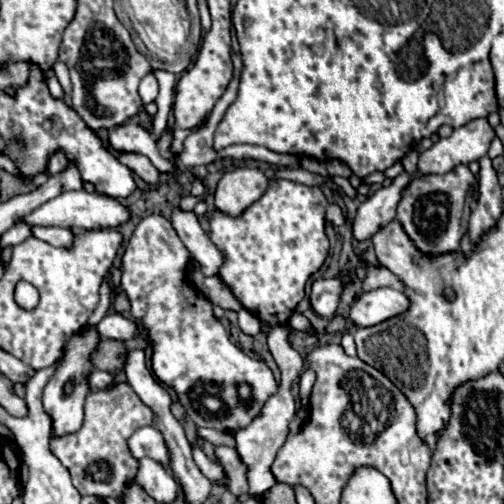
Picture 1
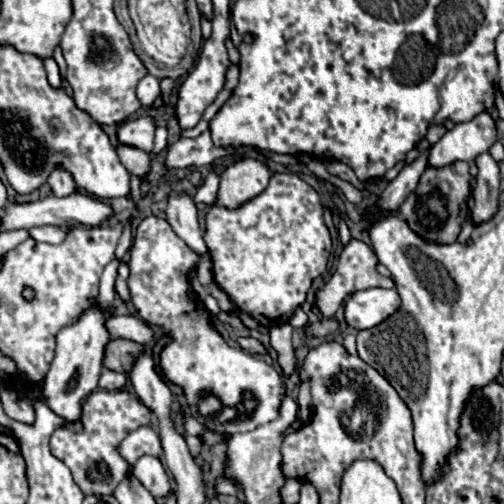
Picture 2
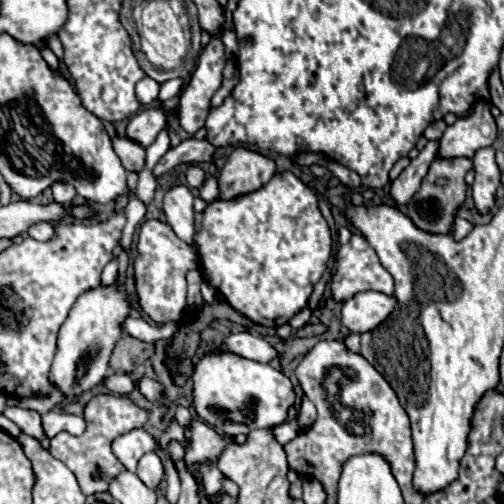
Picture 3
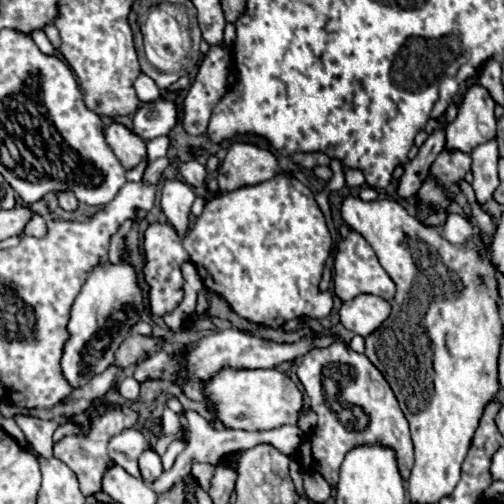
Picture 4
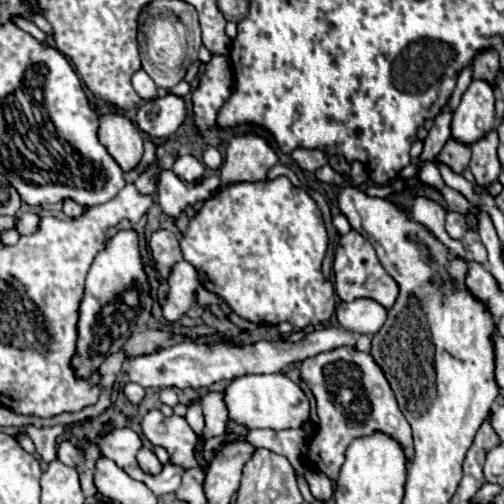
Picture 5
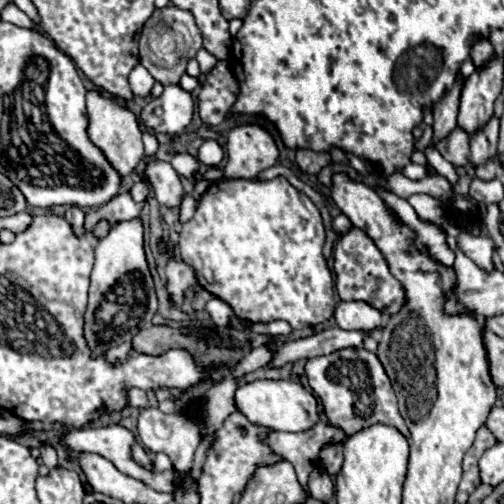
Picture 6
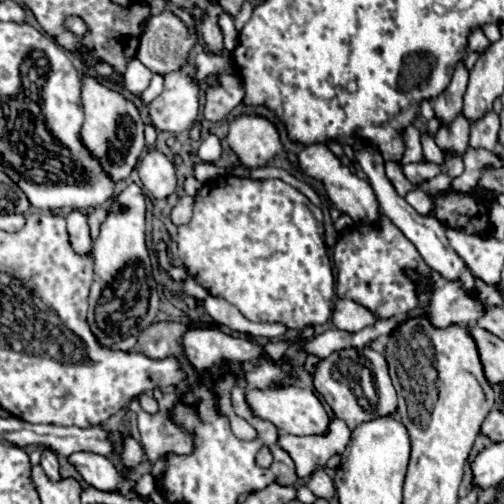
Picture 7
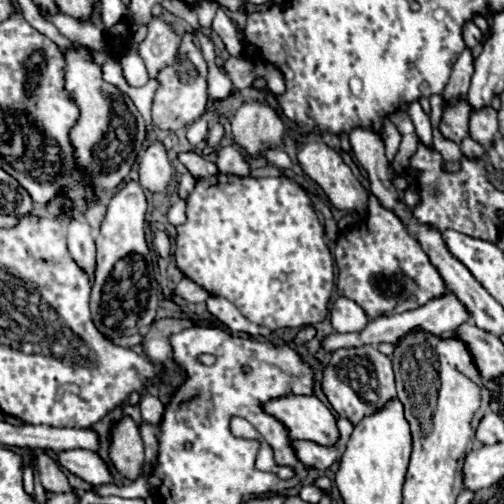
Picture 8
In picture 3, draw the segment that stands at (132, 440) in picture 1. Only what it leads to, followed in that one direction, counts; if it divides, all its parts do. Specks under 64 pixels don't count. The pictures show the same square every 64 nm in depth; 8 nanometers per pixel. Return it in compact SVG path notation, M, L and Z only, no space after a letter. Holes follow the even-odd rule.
M136 428L136 430L130 430L122 436L118 436L114 442L112 442L112 452L114 456L122 462L122 466L130 472L136 472L136 464L138 460L142 458L142 454L146 452L152 452L156 450L158 444L156 440L144 432L142 428Z

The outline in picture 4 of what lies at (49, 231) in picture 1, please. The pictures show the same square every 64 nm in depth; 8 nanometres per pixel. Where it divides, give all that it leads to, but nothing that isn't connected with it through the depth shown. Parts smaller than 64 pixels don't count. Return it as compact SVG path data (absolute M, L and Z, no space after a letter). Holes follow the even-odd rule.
M32 214L32 218L28 220L28 224L24 226L24 234L26 236L44 236L46 234L46 224L44 224L44 218L38 216L38 214Z

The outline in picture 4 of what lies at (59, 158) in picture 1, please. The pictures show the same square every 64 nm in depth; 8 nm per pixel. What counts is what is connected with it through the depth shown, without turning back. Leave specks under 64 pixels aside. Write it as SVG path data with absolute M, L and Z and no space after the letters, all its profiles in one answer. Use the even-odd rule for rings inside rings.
M58 192L58 202L60 202L60 208L68 212L74 212L78 208L78 200L72 192Z

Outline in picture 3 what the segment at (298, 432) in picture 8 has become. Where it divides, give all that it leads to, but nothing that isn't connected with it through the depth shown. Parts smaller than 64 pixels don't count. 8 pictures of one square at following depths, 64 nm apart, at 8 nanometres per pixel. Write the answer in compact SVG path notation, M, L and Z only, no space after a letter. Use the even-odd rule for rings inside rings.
M228 352L206 354L194 374L194 408L200 420L208 422L222 434L248 434L260 428L274 428L288 420L288 408L296 406L292 382L270 364L252 362ZM242 412L236 420L224 414Z

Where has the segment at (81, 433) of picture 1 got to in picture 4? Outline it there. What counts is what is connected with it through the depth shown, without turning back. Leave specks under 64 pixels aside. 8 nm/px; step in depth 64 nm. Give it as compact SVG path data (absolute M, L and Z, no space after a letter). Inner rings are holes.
M104 404L100 408L102 408L102 414L92 420L90 432L86 436L66 436L66 438L62 438L60 442L54 444L54 456L58 460L62 460L70 470L76 472L78 482L80 482L80 490L82 490L84 496L92 496L92 494L100 492L100 480L102 480L104 468L110 464L110 458L108 458L108 452L106 452L108 440L114 434L120 434L122 430L130 428L136 422L136 414L128 408L108 410Z

